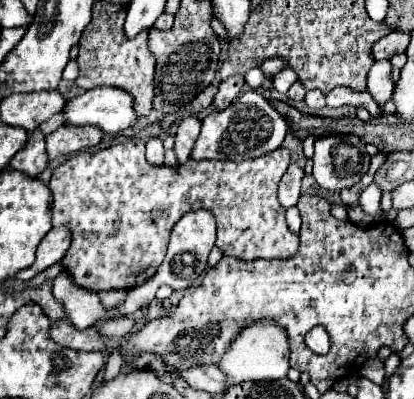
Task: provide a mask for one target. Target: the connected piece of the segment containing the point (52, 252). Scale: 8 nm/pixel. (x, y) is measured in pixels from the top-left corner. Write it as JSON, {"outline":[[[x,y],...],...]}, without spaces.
{"outline":[[[50,229],[46,233],[46,237],[42,239],[42,243],[38,245],[36,261],[26,271],[20,271],[16,275],[16,279],[22,279],[22,281],[32,279],[46,267],[58,263],[64,257],[64,253],[68,251],[68,247],[70,247],[70,231],[68,229]]]}

